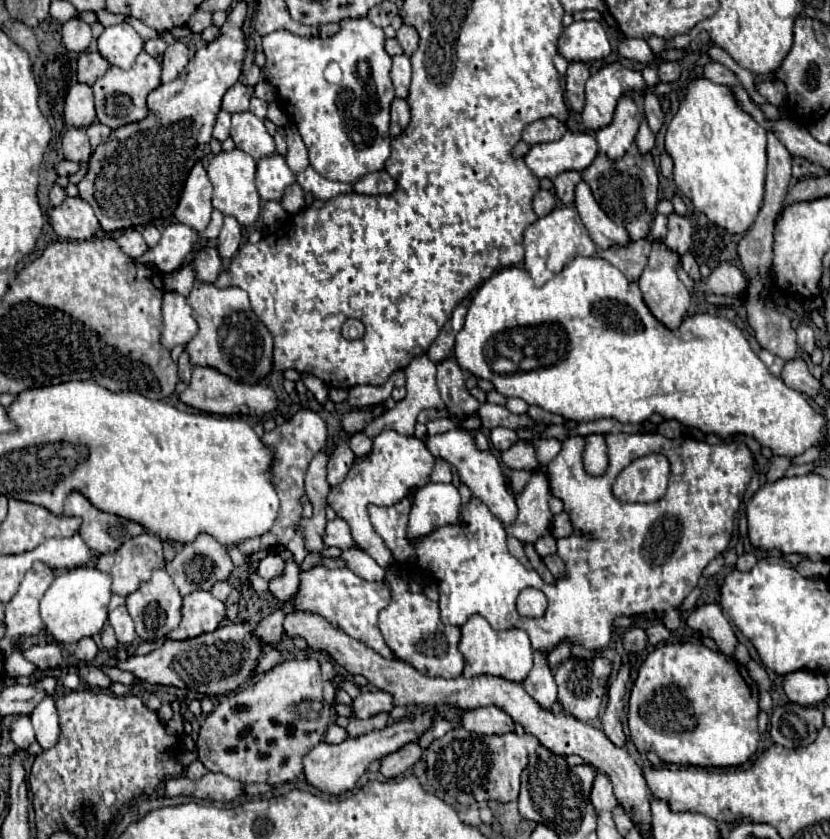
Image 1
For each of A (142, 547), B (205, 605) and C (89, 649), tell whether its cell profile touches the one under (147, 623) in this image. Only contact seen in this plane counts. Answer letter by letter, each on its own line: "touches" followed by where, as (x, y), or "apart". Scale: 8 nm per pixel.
A: touches (144, 581)
B: touches (180, 619)
C: apart

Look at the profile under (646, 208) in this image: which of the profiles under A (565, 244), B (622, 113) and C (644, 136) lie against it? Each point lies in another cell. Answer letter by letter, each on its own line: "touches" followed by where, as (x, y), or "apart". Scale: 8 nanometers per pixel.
A: apart
B: touches (620, 157)
C: touches (639, 151)

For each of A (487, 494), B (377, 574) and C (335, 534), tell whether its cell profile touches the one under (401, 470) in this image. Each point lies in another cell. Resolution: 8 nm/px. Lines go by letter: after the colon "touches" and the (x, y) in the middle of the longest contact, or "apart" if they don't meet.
A: touches (428, 449)
B: touches (371, 557)
C: touches (349, 528)

